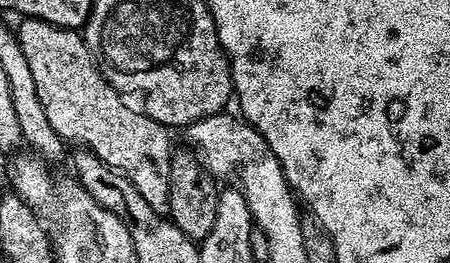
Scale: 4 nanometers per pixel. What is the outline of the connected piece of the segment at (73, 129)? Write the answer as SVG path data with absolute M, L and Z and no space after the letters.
M29 17L21 22L16 27L18 44L24 49L24 57L28 57L36 94L49 124L63 141L78 143L74 145L91 151L126 177L152 209L165 212L170 198L171 132L137 106L126 104L129 102L99 71L92 52L86 48L85 38L77 30L53 27L42 19Z

